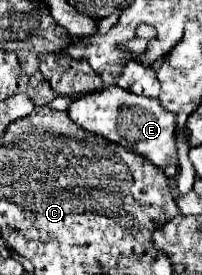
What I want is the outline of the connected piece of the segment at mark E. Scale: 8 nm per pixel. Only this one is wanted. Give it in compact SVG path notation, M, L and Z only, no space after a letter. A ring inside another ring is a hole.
M107 86L85 94L71 102L67 110L69 118L87 132L99 134L123 148L151 160L157 168L161 168L167 178L175 178L177 174L177 148L175 148L175 114L161 108L155 98L137 96L121 86Z

